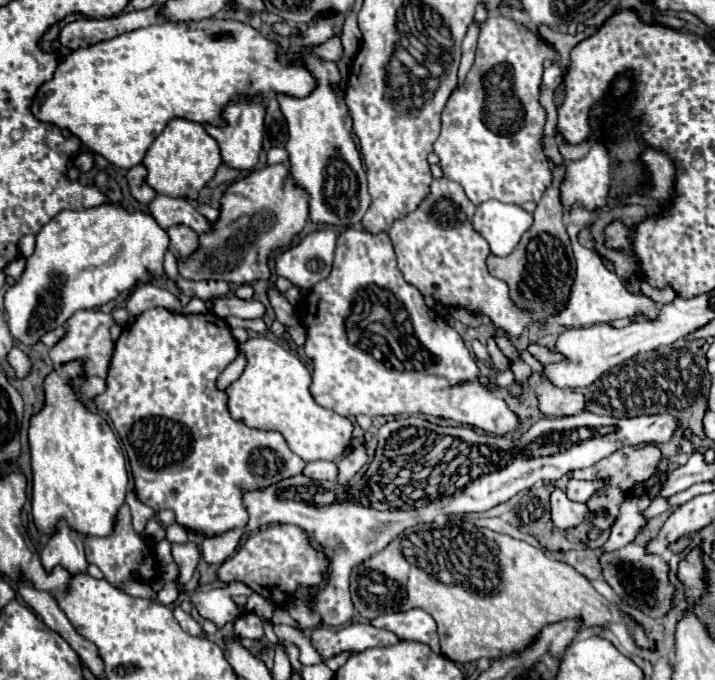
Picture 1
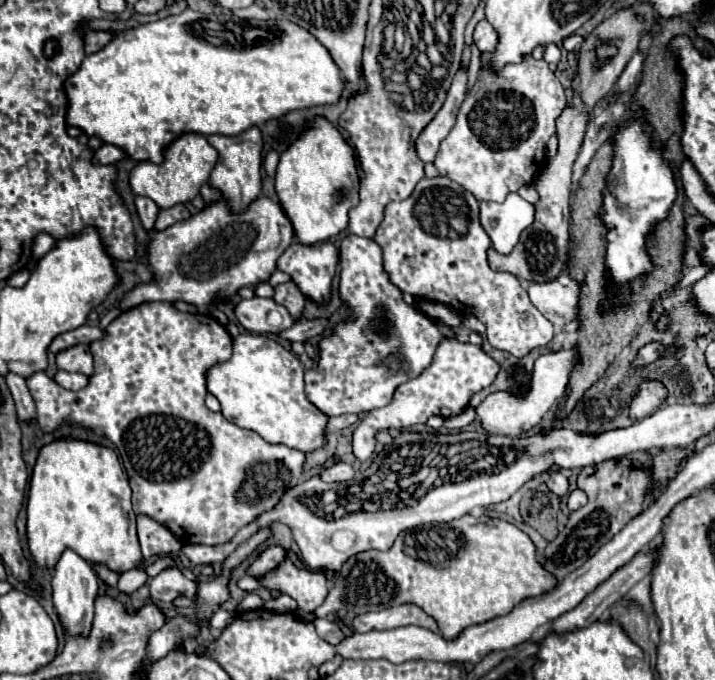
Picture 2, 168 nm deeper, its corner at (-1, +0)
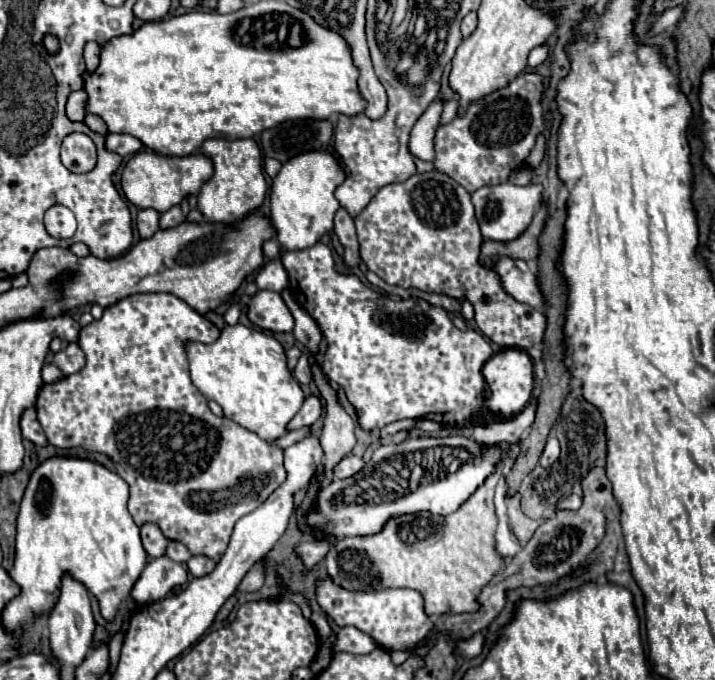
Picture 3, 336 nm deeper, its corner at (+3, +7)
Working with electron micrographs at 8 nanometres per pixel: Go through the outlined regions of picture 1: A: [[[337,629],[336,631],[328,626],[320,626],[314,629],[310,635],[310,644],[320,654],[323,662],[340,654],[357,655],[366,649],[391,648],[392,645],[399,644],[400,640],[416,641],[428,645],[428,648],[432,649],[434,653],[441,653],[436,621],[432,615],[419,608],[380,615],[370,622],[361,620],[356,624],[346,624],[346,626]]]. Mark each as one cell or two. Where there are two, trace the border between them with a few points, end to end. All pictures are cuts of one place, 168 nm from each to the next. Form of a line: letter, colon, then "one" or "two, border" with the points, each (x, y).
A: two, border (369, 622), (376, 627), (391, 630), (401, 639)

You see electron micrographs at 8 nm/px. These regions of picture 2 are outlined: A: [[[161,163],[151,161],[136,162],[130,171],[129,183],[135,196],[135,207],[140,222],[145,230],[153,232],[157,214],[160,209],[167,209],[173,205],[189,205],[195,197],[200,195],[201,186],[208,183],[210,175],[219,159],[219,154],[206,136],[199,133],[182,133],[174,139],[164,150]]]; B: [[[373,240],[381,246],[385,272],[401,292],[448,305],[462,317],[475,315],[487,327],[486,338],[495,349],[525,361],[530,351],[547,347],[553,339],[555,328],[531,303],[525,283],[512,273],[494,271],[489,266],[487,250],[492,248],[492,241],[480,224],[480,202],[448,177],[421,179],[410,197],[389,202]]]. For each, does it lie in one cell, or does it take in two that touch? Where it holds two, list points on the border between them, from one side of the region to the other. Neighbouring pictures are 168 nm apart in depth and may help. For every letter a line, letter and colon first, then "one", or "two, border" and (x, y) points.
A: two, border (136, 196), (141, 194), (148, 197), (160, 208)
B: one

